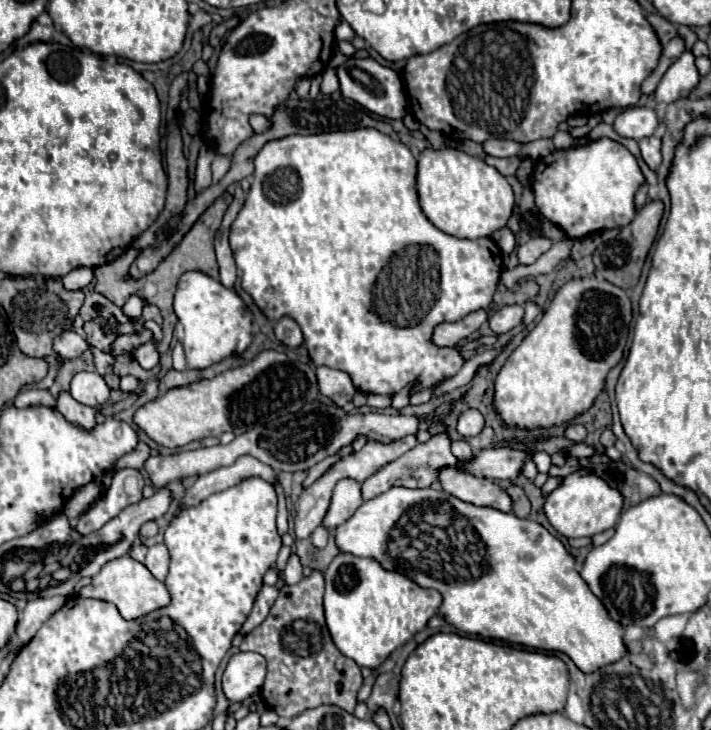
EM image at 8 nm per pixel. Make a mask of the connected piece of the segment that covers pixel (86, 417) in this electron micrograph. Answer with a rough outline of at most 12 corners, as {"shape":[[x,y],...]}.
{"shape":[[68,392],[58,396],[58,410],[67,421],[90,432],[96,410],[76,402]]}

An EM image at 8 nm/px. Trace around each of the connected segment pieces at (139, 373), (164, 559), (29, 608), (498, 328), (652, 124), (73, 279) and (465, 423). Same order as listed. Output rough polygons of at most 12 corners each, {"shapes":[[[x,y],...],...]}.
{"shapes":[[[118,356],[114,372],[140,382],[156,378],[160,366],[142,370],[134,358]],[[164,544],[148,548],[144,566],[160,582],[168,574],[170,556]],[[34,598],[26,604],[16,646],[24,646],[66,598]],[[502,306],[488,324],[494,334],[520,326],[524,308]],[[626,108],[614,120],[622,138],[652,136],[660,120],[652,108]],[[76,268],[62,278],[66,290],[84,290],[92,268]],[[468,408],[458,416],[456,430],[464,438],[478,436],[484,416]]]}

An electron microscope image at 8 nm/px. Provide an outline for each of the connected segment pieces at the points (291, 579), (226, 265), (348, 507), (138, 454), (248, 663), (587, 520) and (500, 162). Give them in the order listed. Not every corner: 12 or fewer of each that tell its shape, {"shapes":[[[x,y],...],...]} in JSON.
{"shapes":[[[294,552],[288,558],[284,580],[298,584],[302,564]],[[236,200],[216,234],[220,282],[232,288],[236,264],[228,244],[230,222],[240,208]],[[340,480],[322,526],[330,532],[362,504],[360,484]],[[140,442],[116,462],[116,471],[141,469],[150,456],[148,444]],[[238,652],[222,674],[230,702],[256,694],[266,676],[266,660]],[[584,468],[548,494],[544,514],[566,538],[616,526],[622,496]],[[486,156],[486,164],[494,166],[502,176],[514,176],[520,158]]]}

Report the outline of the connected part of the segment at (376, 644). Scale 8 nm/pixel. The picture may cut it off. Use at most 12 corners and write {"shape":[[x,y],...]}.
{"shape":[[344,552],[324,578],[334,644],[380,668],[442,604]]}

